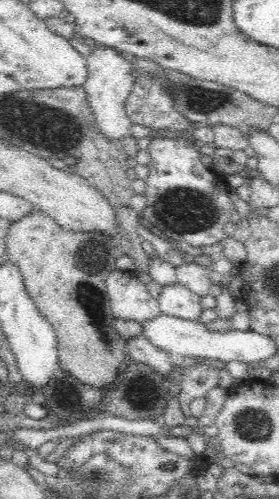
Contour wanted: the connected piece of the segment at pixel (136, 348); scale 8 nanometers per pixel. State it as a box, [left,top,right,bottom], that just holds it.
[125,336,174,374]

